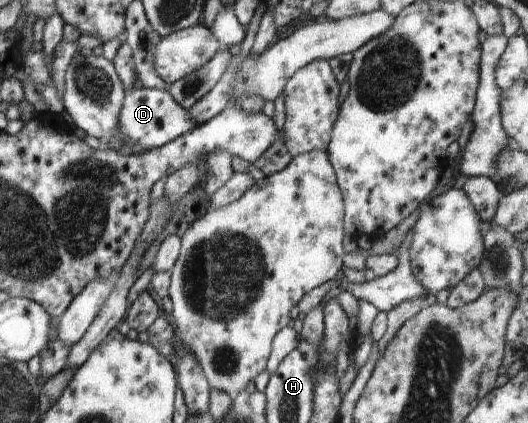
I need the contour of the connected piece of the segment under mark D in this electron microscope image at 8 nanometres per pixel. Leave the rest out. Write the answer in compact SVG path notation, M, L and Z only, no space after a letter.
M142 85L133 86L124 90L125 99L119 114L119 144L141 146L144 151L163 147L175 138L191 132L195 128L189 112L183 109L166 89L144 88Z

